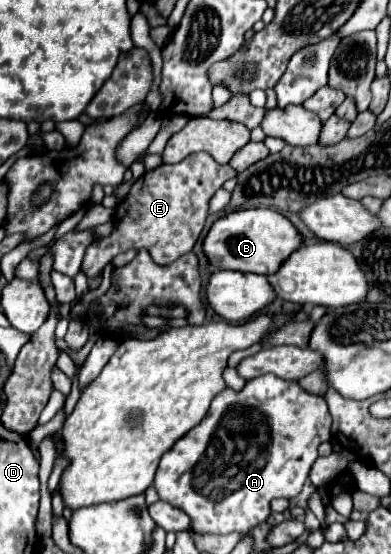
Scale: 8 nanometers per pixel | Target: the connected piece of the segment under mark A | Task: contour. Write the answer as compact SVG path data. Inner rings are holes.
M275 374L249 380L243 390L225 388L215 396L203 422L189 430L159 460L155 490L159 500L183 510L191 518L191 530L197 534L249 532L271 514L273 498L295 498L317 460L317 446L331 440L332 417L323 398L305 392L297 382L275 378Z

